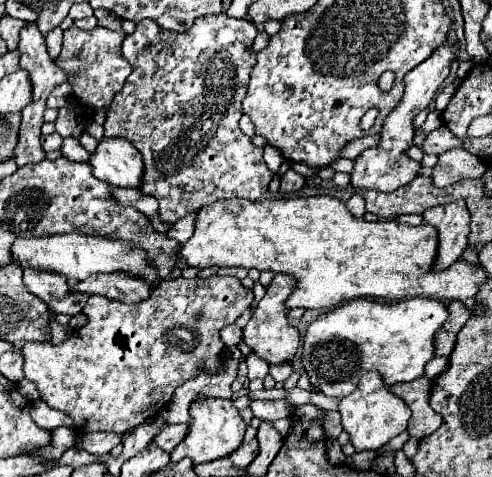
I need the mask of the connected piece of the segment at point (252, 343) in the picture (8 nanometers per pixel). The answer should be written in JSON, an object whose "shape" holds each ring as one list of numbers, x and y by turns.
{"shape":[[275,274,267,294,263,296,263,300,257,304,253,318,249,320,249,324,243,330,243,340,245,344,263,360,267,360,269,364,285,364,291,362,297,354,297,348,301,344,301,336,299,330,293,328,289,324,287,318,287,308,285,308,285,300,289,294,293,294,293,288,297,288,297,280,293,280,293,276,289,274]]}

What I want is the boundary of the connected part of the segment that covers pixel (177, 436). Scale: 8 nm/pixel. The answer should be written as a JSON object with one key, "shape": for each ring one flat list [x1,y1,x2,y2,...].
{"shape":[[167,424,157,436,155,436,155,444,159,448,163,448,165,452,171,452,187,434,189,424]]}

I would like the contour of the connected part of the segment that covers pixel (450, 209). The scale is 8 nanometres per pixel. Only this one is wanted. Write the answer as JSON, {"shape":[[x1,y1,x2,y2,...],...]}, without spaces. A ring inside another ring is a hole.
{"shape":[[463,200,445,204,445,206,427,208,423,212,423,222,431,224,439,234,437,258,431,270,441,272,449,268,455,260,459,260,463,250,467,248,469,210]]}

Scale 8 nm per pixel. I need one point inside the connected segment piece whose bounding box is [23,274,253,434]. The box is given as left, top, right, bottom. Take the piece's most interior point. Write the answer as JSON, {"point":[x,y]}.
{"point":[121,369]}

